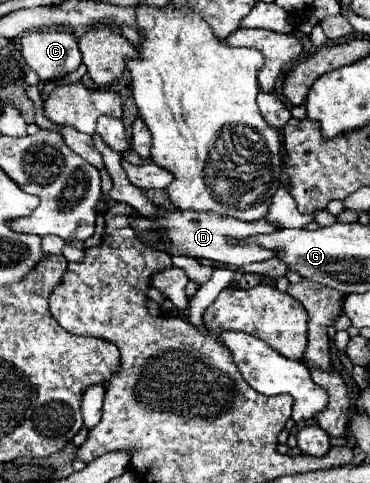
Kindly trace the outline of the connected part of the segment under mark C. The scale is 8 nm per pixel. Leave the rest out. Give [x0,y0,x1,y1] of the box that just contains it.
[21,30,81,82]

